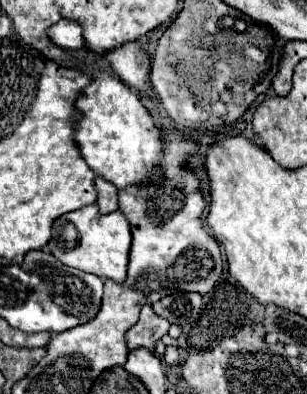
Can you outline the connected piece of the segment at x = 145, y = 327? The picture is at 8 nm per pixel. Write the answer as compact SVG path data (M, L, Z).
M146 305L146 307L142 307L138 323L126 333L126 345L130 351L142 349L142 347L148 351L154 351L156 341L160 341L168 333L168 327L170 327L170 323L166 323L166 319L154 315L152 307Z

